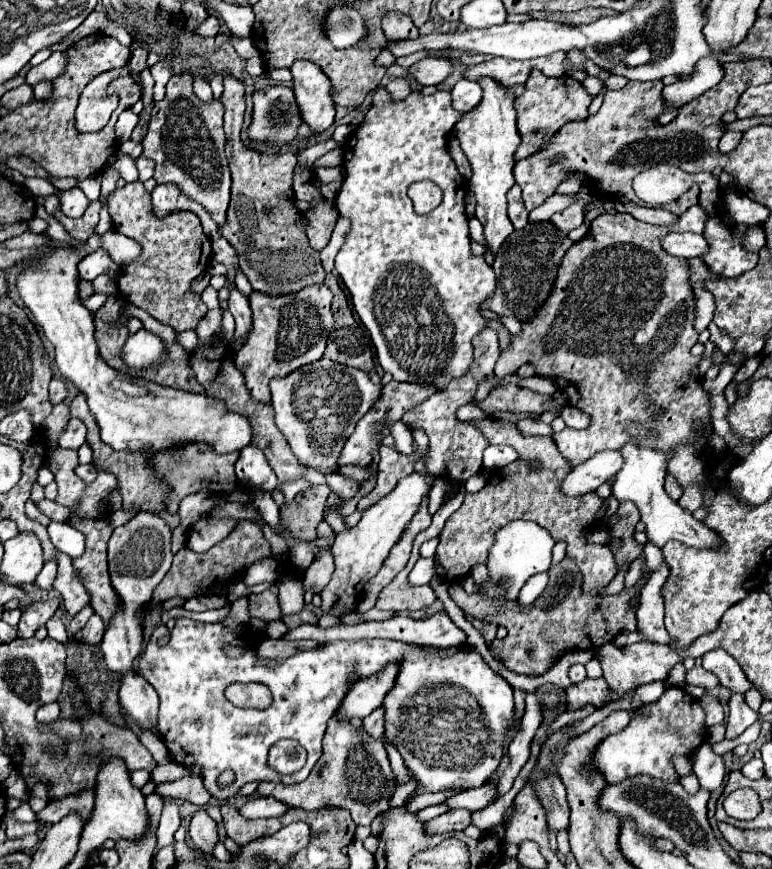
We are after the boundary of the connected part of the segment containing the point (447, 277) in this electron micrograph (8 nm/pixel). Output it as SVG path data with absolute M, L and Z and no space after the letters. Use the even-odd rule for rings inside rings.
M378 88L374 90L374 102L370 106L370 110L366 112L366 116L362 118L360 126L352 132L352 136L348 138L348 142L342 146L344 150L344 180L342 180L342 188L334 200L336 210L340 216L350 218L352 222L352 230L348 232L348 238L344 242L344 246L340 248L338 256L336 256L336 270L344 282L344 286L350 292L352 298L352 306L356 310L356 314L360 316L362 324L368 328L372 342L376 346L376 356L380 366L384 368L384 372L392 374L396 382L410 382L410 384L420 384L420 386L434 386L438 392L442 392L454 378L466 376L470 366L474 364L474 346L472 346L472 338L476 334L480 334L484 328L488 328L488 318L482 316L482 304L492 298L494 290L496 290L496 276L492 266L482 258L482 256L474 256L470 252L470 234L468 234L468 216L466 216L466 204L464 204L464 196L466 196L466 180L458 174L456 164L448 152L448 138L456 126L456 122L462 118L462 112L458 112L452 106L452 96L450 92L436 92L432 96L424 96L418 90L414 90L406 100L394 100L386 88ZM420 180L430 180L434 182L444 198L442 204L438 208L434 208L428 214L418 216L412 208L412 200L408 198L408 186L412 182L420 182Z

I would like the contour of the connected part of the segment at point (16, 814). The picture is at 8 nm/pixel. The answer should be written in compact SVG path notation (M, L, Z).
M26 800L24 804L20 804L16 810L8 810L8 812L6 812L6 816L14 818L16 822L34 822L34 820L36 820L36 814L32 812L32 808L30 808L28 800Z

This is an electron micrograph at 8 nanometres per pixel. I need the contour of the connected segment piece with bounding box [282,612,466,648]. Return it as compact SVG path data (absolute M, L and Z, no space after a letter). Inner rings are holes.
M434 614L428 616L424 620L414 620L408 616L394 616L390 620L382 620L382 622L362 622L356 626L332 626L332 628L320 628L320 626L298 626L294 630L290 630L288 634L282 636L282 640L316 640L316 642L332 642L332 640L360 640L360 638L396 638L402 642L414 642L414 644L434 644L434 646L462 646L466 644L466 636L464 632L444 614Z

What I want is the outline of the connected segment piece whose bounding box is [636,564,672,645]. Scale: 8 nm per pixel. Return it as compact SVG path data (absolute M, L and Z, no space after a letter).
M662 564L662 568L656 570L642 588L642 604L636 610L636 630L646 638L646 642L669 645L672 638L664 628L664 600L660 596L666 576L668 576L668 566Z

